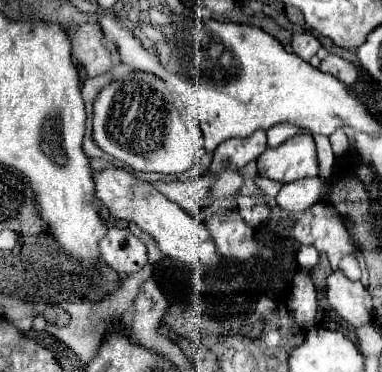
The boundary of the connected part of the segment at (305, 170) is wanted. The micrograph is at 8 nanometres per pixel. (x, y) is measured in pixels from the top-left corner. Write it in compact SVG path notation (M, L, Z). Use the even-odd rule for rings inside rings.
M301 133L275 149L265 149L265 153L257 159L257 167L259 177L269 177L279 183L317 177L319 163L313 137L309 133Z

